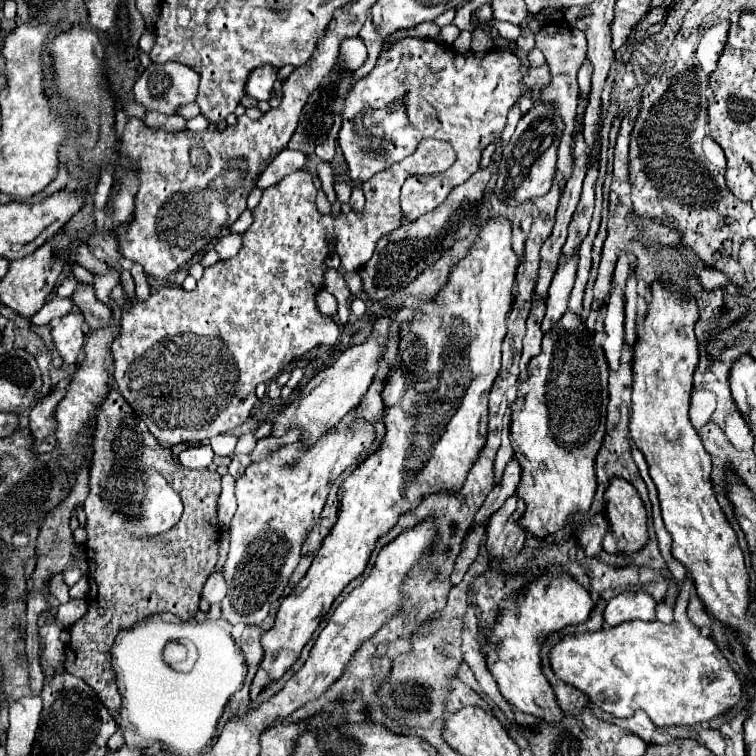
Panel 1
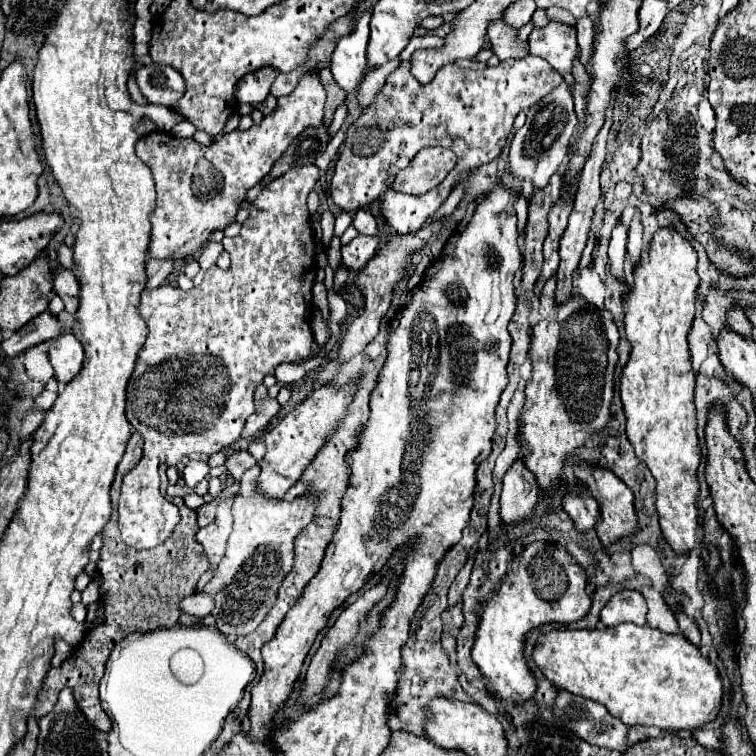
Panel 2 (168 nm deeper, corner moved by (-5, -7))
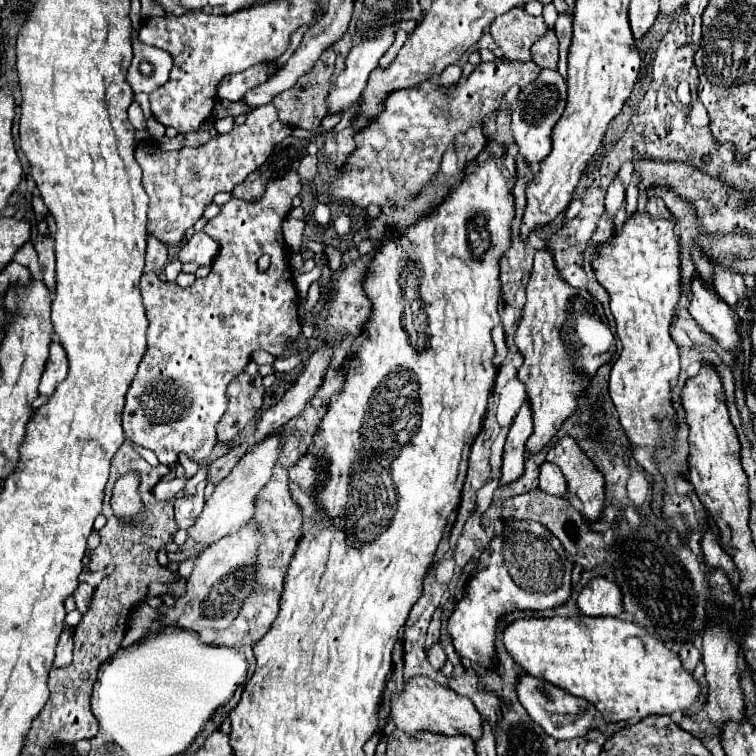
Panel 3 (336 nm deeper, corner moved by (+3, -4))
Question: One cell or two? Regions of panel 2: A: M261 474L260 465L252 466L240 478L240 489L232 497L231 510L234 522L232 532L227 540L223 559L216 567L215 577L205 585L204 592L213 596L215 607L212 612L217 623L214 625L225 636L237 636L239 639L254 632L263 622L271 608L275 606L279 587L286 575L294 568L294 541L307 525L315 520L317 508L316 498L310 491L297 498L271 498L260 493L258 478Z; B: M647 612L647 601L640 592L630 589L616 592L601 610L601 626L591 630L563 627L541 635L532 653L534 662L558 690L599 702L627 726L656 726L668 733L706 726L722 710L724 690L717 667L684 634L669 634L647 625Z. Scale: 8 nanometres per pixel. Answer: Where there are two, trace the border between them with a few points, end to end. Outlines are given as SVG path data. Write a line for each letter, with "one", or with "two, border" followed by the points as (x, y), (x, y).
A: one
B: two, border (646, 625), (623, 622), (617, 625), (601, 626)

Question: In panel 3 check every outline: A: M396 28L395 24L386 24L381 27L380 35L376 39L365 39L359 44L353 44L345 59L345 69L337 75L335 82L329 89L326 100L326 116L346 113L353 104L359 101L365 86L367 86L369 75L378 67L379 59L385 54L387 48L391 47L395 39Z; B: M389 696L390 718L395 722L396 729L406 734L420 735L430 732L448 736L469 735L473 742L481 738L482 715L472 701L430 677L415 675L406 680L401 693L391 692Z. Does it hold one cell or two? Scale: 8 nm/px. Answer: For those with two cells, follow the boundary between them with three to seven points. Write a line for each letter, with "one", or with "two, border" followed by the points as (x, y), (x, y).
A: one
B: one

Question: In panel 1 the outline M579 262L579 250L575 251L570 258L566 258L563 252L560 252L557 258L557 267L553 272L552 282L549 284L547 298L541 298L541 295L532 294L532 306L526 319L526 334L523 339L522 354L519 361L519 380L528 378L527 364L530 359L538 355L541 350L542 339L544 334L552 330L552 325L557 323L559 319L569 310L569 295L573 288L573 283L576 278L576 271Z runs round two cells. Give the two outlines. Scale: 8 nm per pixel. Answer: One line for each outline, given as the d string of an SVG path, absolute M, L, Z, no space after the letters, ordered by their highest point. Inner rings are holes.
M579 250L575 251L570 258L566 258L560 252L557 258L557 267L553 272L552 282L549 284L548 296L546 298L547 308L541 329L546 334L552 330L552 325L569 310L569 295L576 278L576 271L579 262Z
M533 293L531 305L526 319L526 334L523 339L522 354L519 361L519 380L528 378L527 364L532 357L540 353L545 334L541 329L541 323L544 320L547 308L546 298L541 298L541 295Z

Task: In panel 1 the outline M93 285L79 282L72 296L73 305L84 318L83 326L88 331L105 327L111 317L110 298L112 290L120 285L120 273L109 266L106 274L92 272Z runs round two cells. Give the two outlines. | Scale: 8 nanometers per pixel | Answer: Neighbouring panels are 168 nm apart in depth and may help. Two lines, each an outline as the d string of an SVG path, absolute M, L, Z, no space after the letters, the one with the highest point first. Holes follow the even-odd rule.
M109 266L109 271L106 274L92 272L92 276L95 299L110 308L112 290L121 283L120 273L114 267Z
M79 282L69 299L82 314L84 318L83 326L88 331L105 327L108 324L111 317L111 308L95 299L93 285Z

